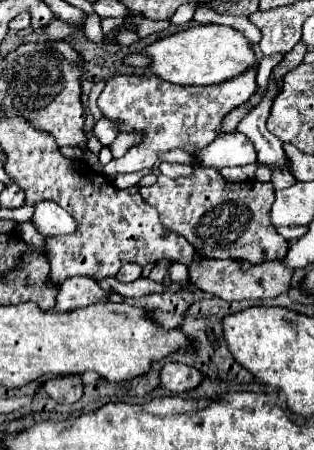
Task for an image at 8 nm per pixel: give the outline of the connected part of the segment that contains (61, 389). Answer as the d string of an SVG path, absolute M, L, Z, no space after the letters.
M57 376L43 384L43 390L59 404L73 404L83 396L81 376Z

